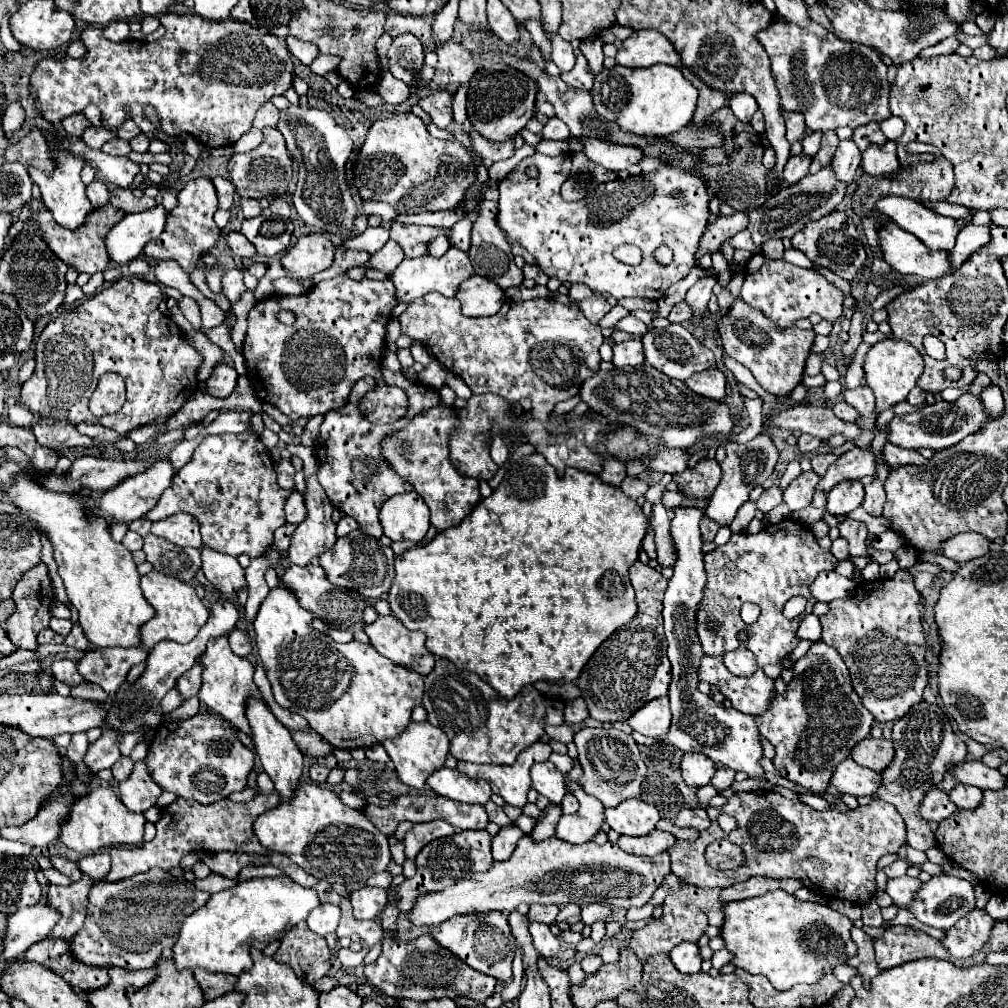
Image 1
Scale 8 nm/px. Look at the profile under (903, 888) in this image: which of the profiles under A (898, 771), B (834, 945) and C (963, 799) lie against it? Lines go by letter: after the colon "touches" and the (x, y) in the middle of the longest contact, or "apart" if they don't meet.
A: apart
B: apart
C: apart

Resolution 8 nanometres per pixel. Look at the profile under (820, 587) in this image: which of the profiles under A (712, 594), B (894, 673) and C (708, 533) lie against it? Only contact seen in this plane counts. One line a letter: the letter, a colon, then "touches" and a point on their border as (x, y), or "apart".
A: touches (813, 582)
B: touches (846, 597)
C: apart

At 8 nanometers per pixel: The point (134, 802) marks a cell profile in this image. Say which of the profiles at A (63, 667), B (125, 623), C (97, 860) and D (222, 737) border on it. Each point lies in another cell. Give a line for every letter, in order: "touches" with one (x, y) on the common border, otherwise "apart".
A: apart
B: apart
C: apart
D: touches (152, 777)

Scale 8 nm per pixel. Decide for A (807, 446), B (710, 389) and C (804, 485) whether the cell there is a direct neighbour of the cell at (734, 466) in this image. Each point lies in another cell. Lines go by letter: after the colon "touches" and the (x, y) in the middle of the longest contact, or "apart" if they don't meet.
A: apart
B: apart
C: apart

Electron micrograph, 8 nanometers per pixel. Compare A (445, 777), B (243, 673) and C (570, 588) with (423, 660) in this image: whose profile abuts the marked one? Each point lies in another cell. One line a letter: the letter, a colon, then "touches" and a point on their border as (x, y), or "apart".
A: apart
B: apart
C: touches (415, 630)

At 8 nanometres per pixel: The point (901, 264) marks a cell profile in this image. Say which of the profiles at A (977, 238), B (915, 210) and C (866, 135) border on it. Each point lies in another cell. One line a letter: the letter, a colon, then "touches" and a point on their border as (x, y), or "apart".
A: touches (950, 260)
B: touches (918, 237)
C: apart

